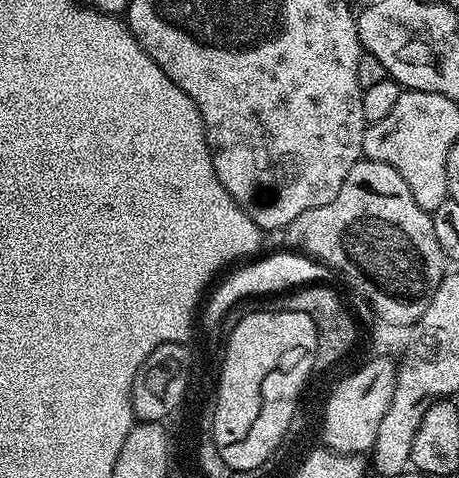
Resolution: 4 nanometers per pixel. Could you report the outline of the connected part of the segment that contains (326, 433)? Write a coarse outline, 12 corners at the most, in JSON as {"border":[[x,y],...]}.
{"border":[[373,358],[330,392],[322,441],[366,454],[396,386],[390,358]]}

